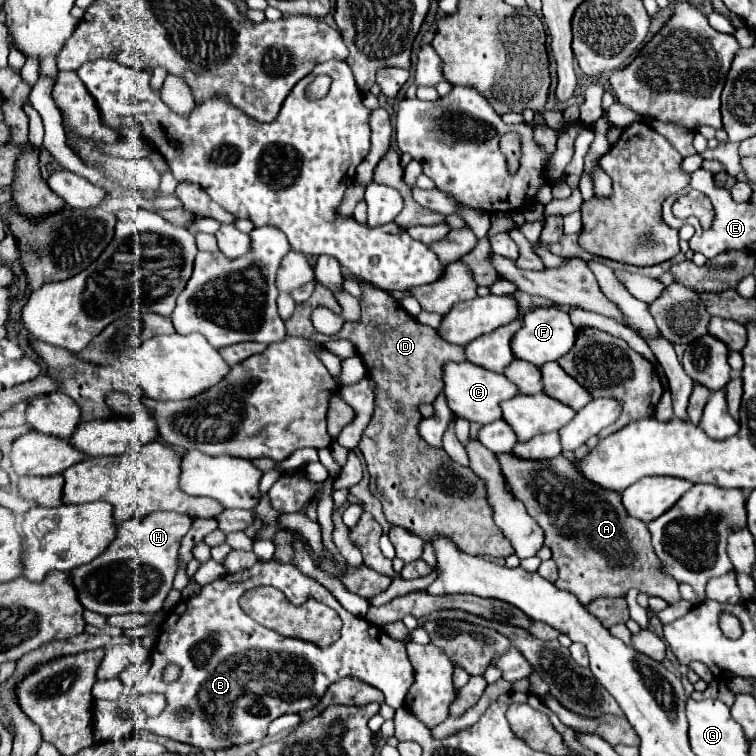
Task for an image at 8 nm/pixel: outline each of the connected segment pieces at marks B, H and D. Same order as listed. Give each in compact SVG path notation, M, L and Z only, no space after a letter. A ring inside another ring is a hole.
M259 561L251 569L225 575L203 587L199 597L181 601L163 621L157 647L151 657L151 675L139 685L141 693L163 693L167 707L159 717L137 719L135 727L149 729L157 735L199 747L199 749L229 749L261 741L267 727L283 713L303 713L319 703L327 687L343 677L355 677L385 695L385 703L399 709L405 703L411 681L415 681L413 665L407 657L403 641L391 639L381 627L367 623L363 617L351 615L339 601L317 581L305 577L295 567L279 565L277 561ZM271 585L285 593L293 605L307 599L321 601L329 607L339 607L343 619L341 639L319 647L311 641L297 641L283 637L257 621L253 621L239 607L243 591ZM169 663L179 665L181 673L175 681L163 681L163 667ZM201 703L205 709L201 709ZM179 709L189 709L193 715L179 719ZM209 711L209 713L207 713ZM217 715L227 717L227 737L217 737L211 719Z
M155 511L143 519L119 523L115 541L91 563L73 571L73 585L85 609L105 617L129 611L155 613L163 607L177 573L177 551L193 519L181 513Z
M317 285L315 293L305 303L295 307L295 313L287 319L285 327L287 327L289 335L305 337L305 339L311 339L317 343L327 343L329 339L353 341L353 345L357 347L357 353L365 361L369 377L377 383L375 413L363 433L363 441L359 443L359 449L361 449L365 463L367 463L367 471L371 475L369 489L373 491L373 495L377 495L379 501L383 501L383 511L385 511L387 521L391 525L399 525L411 533L419 535L423 541L435 541L439 537L447 537L457 545L459 551L469 553L469 555L507 559L515 551L513 551L511 541L507 541L503 531L493 521L491 505L487 503L487 487L483 485L483 479L475 477L475 473L469 467L455 465L451 461L451 457L447 457L447 453L443 453L443 449L429 447L417 433L417 423L421 419L417 405L433 403L433 399L443 389L443 365L449 361L463 361L465 359L463 347L447 345L447 341L439 341L439 335L435 333L435 329L417 323L415 317L411 317L401 305L397 305L397 301L393 297L389 297L385 291L375 289L373 285L363 285L361 291L363 291L363 301L361 301L363 321L361 323L343 323L343 327L337 335L331 335L331 337L321 335L315 331L315 327L311 323L311 311L319 305L341 315L341 305L331 295L331 291L325 289L323 285Z

